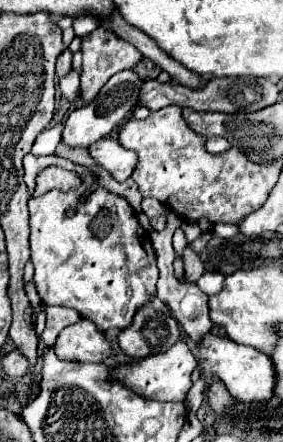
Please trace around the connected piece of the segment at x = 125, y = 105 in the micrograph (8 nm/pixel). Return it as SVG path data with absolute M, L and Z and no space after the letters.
M133 71L115 73L107 81L107 85L101 89L101 95L95 101L91 101L85 107L75 109L69 115L69 119L65 123L65 131L63 131L63 143L67 147L89 147L95 141L107 137L115 127L119 127L127 119L127 115L131 115L133 107L139 103L141 85L143 85L143 81Z

